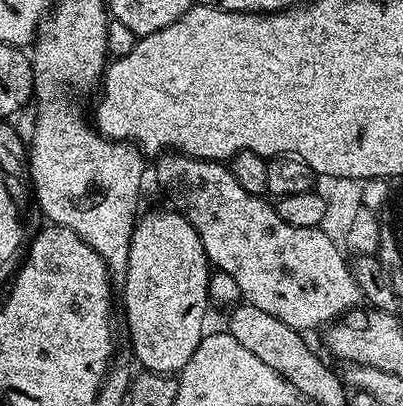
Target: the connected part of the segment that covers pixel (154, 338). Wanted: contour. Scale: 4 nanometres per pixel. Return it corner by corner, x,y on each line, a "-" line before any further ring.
160,209
157,213
148,213
139,218
132,232
130,239
130,263
126,267
126,279
122,286
124,292
124,321
128,324
128,337
132,340
132,353
141,361
143,368
149,373
167,373
169,375
179,374
180,370
186,367
186,363
190,363
190,355
194,355
194,351
198,347
198,343
203,339
206,326
204,326
204,316
210,310
210,302
208,300
208,279
210,276
210,262
206,251
202,247
202,239
198,239
198,231
194,231
194,227
186,220
184,214
179,211
171,211

